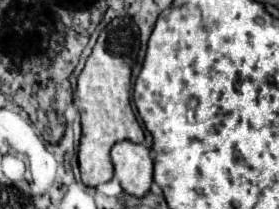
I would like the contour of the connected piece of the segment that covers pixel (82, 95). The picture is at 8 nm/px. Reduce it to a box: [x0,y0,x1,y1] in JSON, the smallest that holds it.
[75,17,143,187]

